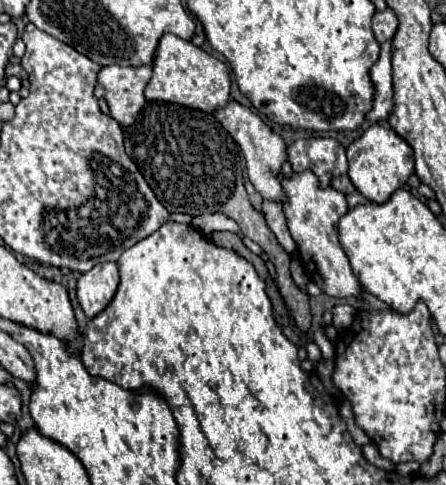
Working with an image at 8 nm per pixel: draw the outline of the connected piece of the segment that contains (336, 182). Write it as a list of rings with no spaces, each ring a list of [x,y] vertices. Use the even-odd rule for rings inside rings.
[[[340,175],[340,177],[334,177],[334,179],[332,179],[332,187],[334,187],[336,191],[344,193],[344,195],[348,195],[348,193],[354,193],[354,191],[356,191],[348,175]]]

